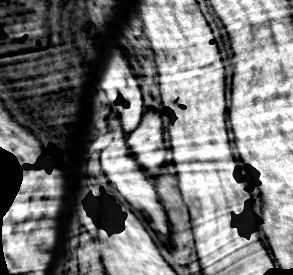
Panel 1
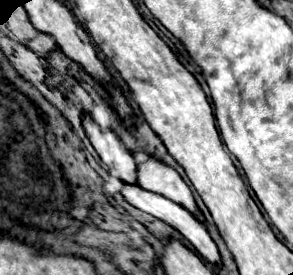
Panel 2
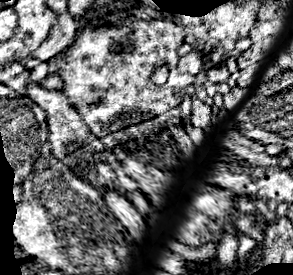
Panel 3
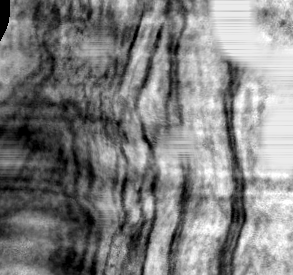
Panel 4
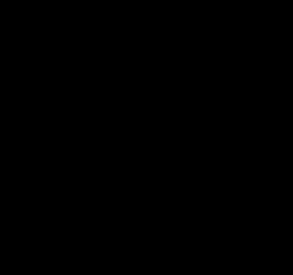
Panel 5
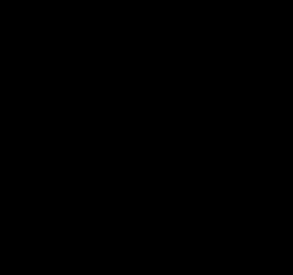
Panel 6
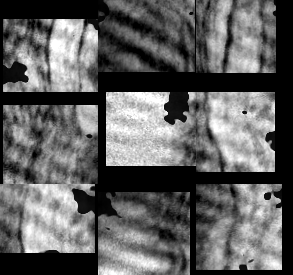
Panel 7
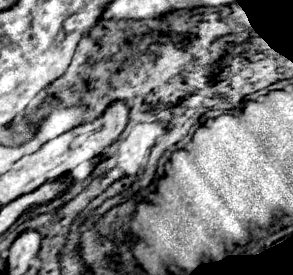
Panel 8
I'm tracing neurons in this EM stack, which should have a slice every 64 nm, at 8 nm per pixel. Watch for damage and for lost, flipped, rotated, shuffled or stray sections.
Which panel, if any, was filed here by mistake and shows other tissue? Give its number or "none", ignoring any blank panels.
3

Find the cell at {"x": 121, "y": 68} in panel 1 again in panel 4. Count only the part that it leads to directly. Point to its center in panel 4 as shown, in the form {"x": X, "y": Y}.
{"x": 136, "y": 143}

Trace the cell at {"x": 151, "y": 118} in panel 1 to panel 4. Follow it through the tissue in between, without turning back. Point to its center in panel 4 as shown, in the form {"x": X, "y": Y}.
{"x": 154, "y": 93}

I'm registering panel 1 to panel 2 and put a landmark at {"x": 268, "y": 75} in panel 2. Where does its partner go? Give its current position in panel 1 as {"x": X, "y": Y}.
{"x": 289, "y": 85}

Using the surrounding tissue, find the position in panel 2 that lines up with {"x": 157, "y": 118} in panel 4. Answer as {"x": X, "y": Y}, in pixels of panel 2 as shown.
{"x": 165, "y": 174}

